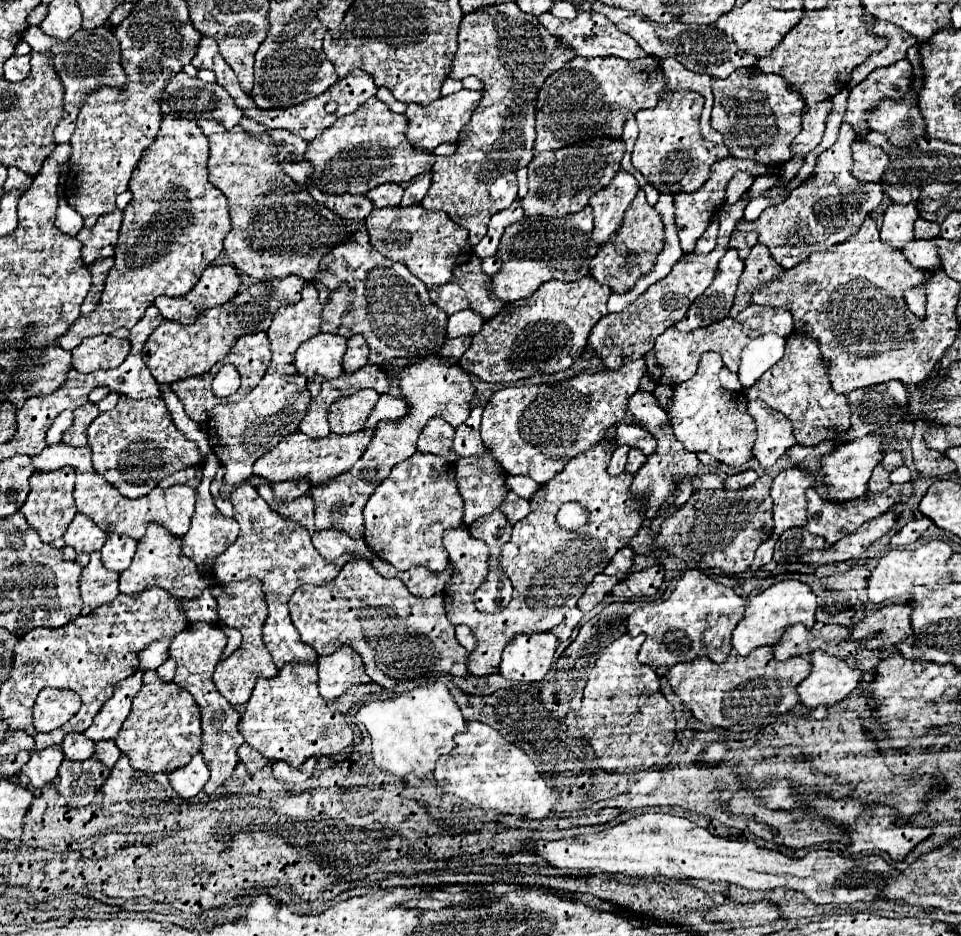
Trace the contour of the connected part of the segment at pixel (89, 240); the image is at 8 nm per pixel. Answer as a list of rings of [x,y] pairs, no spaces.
[[[116,208],[114,212],[100,216],[92,228],[82,228],[78,232],[76,238],[82,242],[84,264],[90,264],[96,258],[114,256],[114,246],[118,242],[122,216],[124,216],[124,212],[120,208]]]

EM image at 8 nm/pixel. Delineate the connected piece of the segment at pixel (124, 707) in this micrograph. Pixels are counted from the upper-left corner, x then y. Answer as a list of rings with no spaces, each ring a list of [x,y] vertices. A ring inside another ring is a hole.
[[[136,672],[134,676],[130,676],[126,680],[120,680],[114,686],[112,698],[94,716],[92,726],[84,730],[84,736],[88,736],[94,742],[116,738],[118,732],[120,732],[120,728],[122,728],[122,722],[130,714],[132,698],[136,696],[138,690],[140,690],[140,672]]]

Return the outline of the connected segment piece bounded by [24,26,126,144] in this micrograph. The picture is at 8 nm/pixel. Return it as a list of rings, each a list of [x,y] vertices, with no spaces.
[[[30,26],[28,32],[24,34],[24,40],[36,52],[50,48],[54,50],[54,66],[64,84],[64,116],[54,130],[54,142],[56,144],[70,142],[70,136],[75,130],[78,110],[84,104],[84,100],[90,96],[90,92],[96,92],[102,86],[124,88],[126,84],[126,72],[120,64],[120,40],[114,36],[114,32],[108,26],[100,26],[92,32],[78,30],[70,40],[62,44],[50,44],[50,38],[38,26]]]

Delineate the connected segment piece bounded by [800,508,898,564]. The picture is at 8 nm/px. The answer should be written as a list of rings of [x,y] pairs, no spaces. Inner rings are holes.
[[[890,508],[888,512],[884,512],[882,516],[878,516],[876,520],[870,520],[868,524],[864,524],[862,528],[858,528],[856,532],[848,534],[846,538],[838,540],[836,544],[818,550],[818,552],[810,552],[808,556],[800,558],[800,562],[808,562],[808,564],[828,564],[828,562],[840,562],[840,560],[850,560],[850,558],[858,558],[862,556],[862,552],[876,542],[878,538],[882,538],[884,534],[888,534],[894,526],[896,526],[898,514],[894,508]]]

